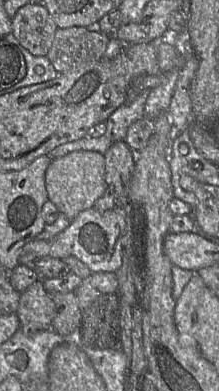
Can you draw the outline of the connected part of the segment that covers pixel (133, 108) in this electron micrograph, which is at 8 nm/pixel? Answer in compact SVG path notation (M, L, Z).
M145 89L139 93L132 103L119 106L107 119L107 130L102 136L98 138L83 137L62 144L46 156L54 160L79 150L97 151L104 155L114 143L125 141L131 124L144 118L144 108L150 91L150 89Z

